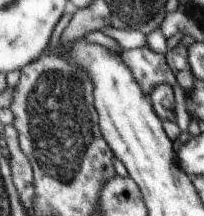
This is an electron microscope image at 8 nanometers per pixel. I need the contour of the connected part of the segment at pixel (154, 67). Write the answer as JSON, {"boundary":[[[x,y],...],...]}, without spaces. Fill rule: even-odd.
{"boundary":[[[147,45],[134,49],[125,49],[120,59],[128,65],[140,89],[148,96],[150,91],[158,85],[175,84],[175,77],[169,66],[165,63],[165,55],[152,51]]]}

